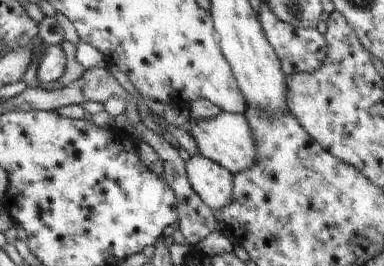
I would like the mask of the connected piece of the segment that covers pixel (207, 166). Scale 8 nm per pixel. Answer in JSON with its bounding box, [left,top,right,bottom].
[185,153,233,210]

